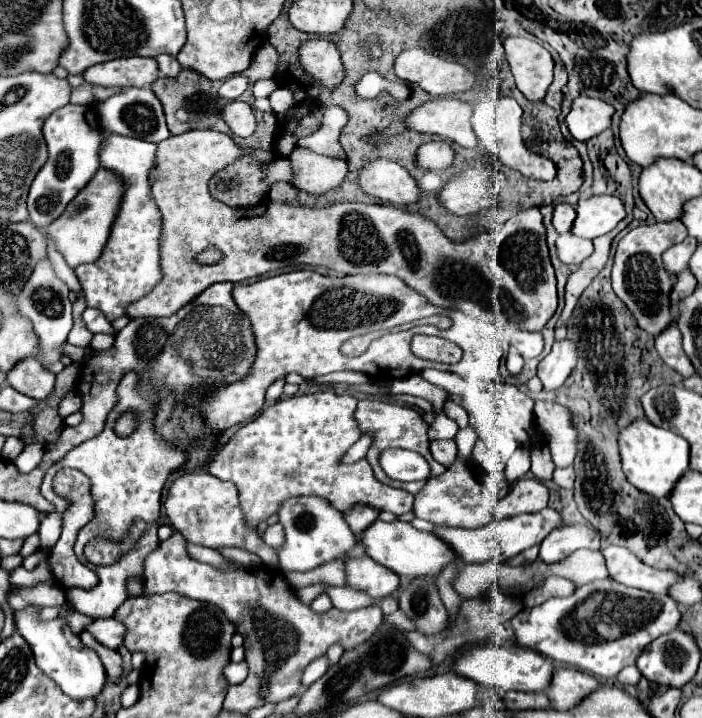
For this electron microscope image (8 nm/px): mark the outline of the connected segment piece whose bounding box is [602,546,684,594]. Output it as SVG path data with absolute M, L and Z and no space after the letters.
M608 546L602 550L602 554L606 558L606 566L608 566L610 576L614 580L618 580L620 584L626 584L632 588L668 594L670 586L684 580L684 576L674 572L674 570L672 572L658 570L658 568L644 564L632 552L628 552L626 548L620 548L620 546Z

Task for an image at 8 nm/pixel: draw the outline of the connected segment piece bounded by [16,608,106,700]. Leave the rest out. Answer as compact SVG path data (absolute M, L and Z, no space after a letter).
M26 608L26 612L16 612L18 634L32 646L38 668L44 674L48 674L70 698L96 700L102 694L104 684L106 684L106 670L102 668L98 654L94 650L88 650L84 644L80 646L80 638L70 632L68 624L64 624L62 618L40 622L38 612L40 608Z

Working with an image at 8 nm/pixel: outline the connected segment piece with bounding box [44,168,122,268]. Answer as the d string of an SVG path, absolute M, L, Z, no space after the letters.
M98 168L90 184L86 184L86 188L78 192L78 196L66 206L62 216L58 216L50 226L44 228L44 234L54 242L56 250L64 256L70 268L76 268L80 264L92 264L98 260L108 240L114 216L118 212L120 198L122 198L122 180L118 180L118 176L114 176L112 172Z

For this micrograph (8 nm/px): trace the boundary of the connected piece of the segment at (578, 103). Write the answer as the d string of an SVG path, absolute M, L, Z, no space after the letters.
M580 96L572 102L572 110L566 116L566 126L574 140L586 142L598 132L610 126L614 108L598 98Z

